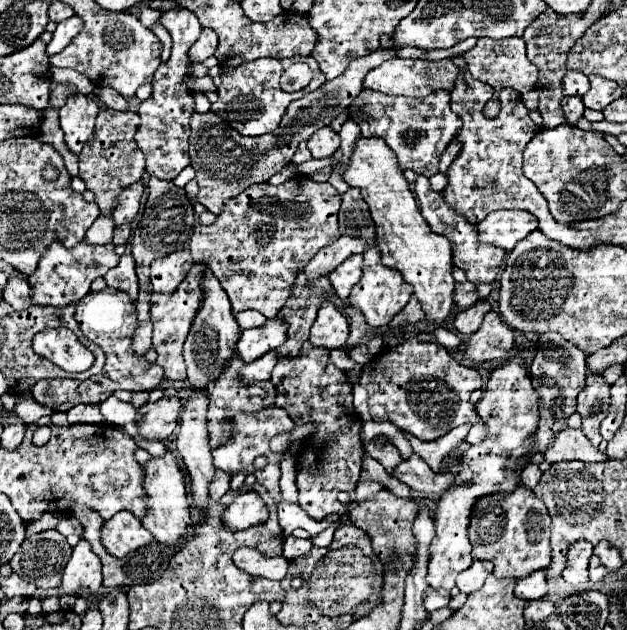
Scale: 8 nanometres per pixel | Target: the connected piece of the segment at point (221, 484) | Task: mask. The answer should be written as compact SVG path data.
M216 471L212 483L210 483L210 491L224 491L224 495L230 489L230 475L226 475L224 471Z

